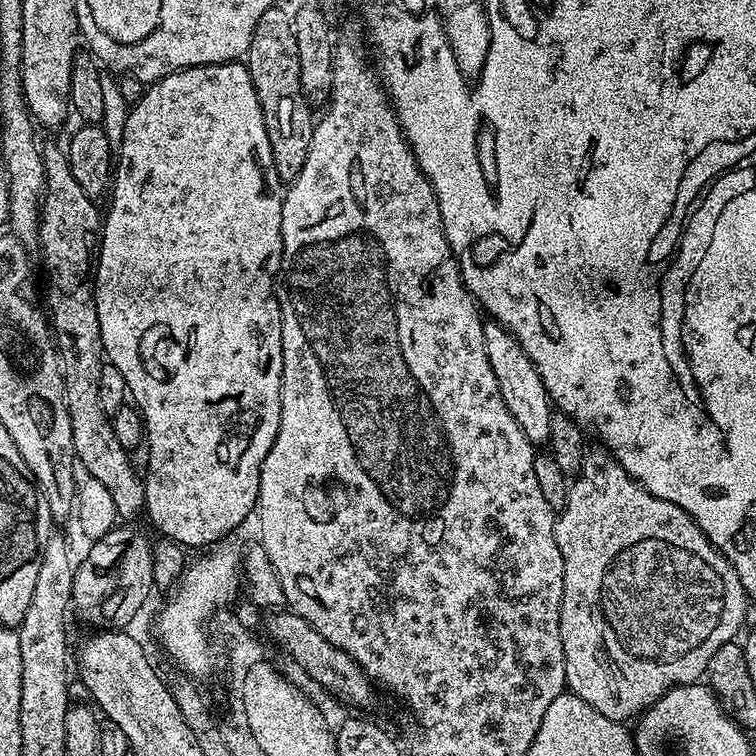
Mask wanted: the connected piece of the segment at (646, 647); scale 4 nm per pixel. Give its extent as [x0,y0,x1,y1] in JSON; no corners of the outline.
[556,450,750,722]

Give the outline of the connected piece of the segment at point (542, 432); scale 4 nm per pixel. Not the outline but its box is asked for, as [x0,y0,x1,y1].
[484,318,554,445]

